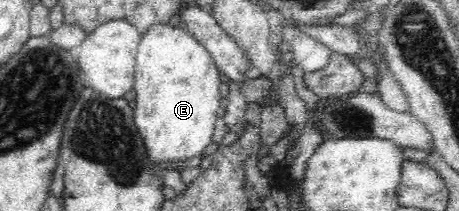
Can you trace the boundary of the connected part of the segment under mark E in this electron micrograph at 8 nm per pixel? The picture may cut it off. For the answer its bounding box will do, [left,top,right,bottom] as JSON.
[133,22,223,164]

